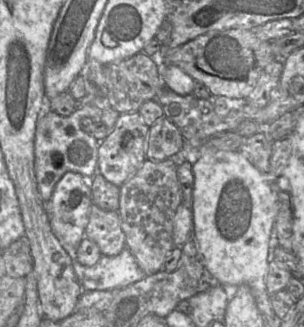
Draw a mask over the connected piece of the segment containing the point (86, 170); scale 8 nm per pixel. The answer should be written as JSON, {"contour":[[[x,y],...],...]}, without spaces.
{"contour":[[[78,102],[78,108],[70,116],[64,117],[58,115],[47,108],[37,121],[34,138],[34,166],[38,190],[44,202],[51,198],[56,184],[65,173],[75,172],[81,174],[83,177],[92,177],[98,172],[98,150],[101,141],[98,141],[92,135],[82,130],[81,120],[83,118],[101,118],[101,109],[92,103],[79,105]]]}

